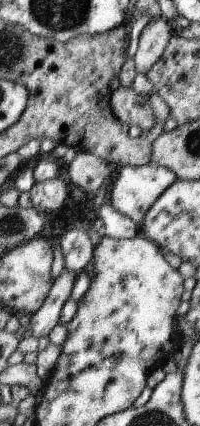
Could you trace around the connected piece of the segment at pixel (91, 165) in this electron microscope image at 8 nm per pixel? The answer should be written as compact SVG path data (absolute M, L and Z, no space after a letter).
M76 151L76 156L67 167L62 168L62 175L68 183L80 186L86 192L96 192L104 180L113 178L115 167L105 160L96 158L89 152Z

